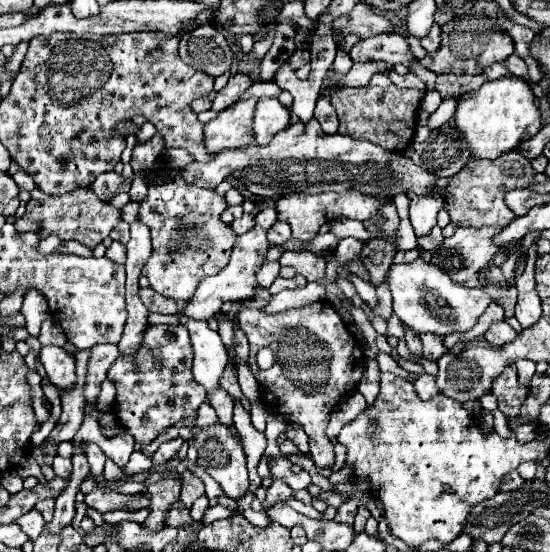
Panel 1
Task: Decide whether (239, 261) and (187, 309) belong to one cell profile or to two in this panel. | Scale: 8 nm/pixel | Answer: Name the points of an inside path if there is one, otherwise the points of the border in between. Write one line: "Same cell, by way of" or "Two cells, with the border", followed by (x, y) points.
Same cell, by way of (204, 306)

